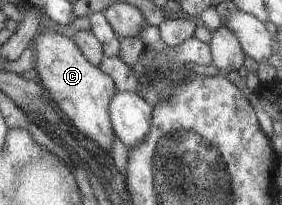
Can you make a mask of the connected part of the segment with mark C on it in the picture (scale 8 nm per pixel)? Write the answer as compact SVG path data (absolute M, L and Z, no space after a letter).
M43 29L43 35L39 36L34 47L43 86L83 137L94 141L103 151L110 152L114 132L108 115L108 104L117 91L114 82L79 50L72 37L61 36L48 29Z

